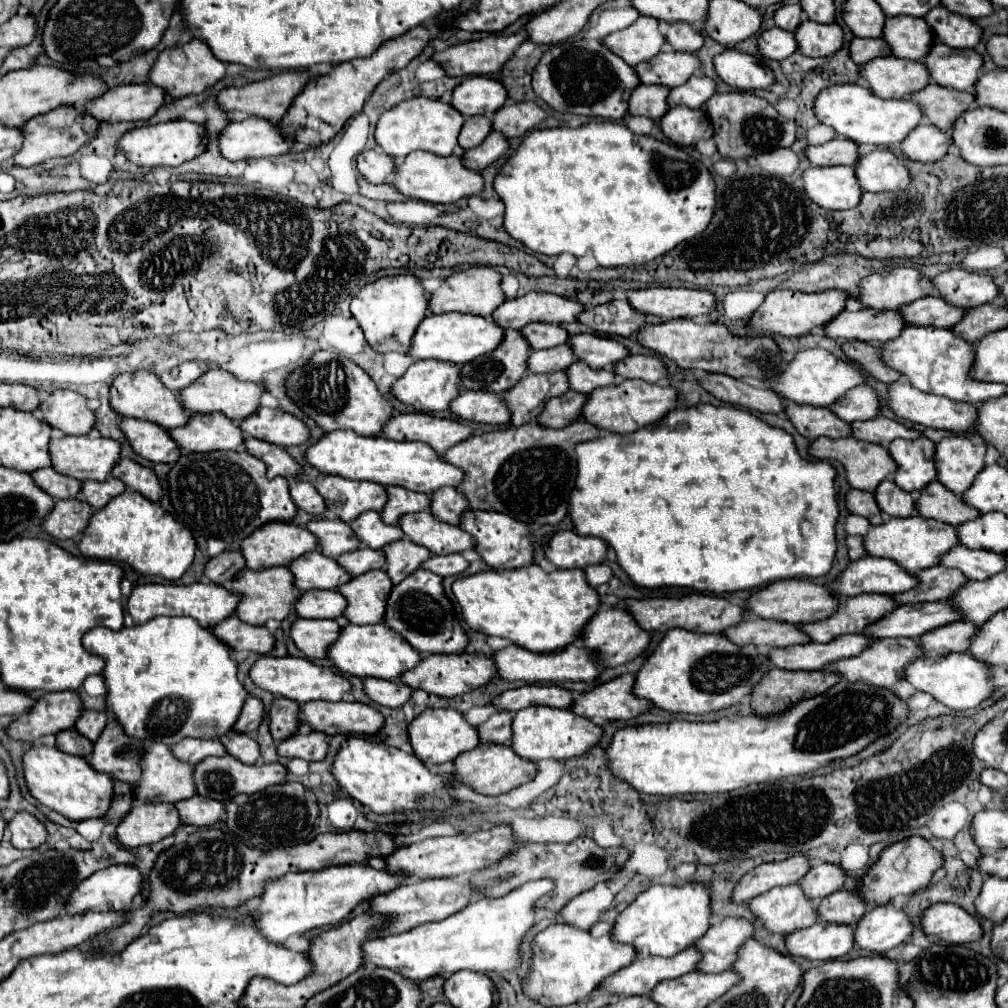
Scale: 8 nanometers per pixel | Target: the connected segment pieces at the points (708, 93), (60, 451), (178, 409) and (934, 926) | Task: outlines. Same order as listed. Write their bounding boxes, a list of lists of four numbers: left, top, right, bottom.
[[668,74,716,108],[50,436,120,480],[110,370,190,428],[920,904,984,944]]

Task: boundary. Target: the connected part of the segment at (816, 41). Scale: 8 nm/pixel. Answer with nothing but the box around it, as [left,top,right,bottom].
[796,20,844,58]

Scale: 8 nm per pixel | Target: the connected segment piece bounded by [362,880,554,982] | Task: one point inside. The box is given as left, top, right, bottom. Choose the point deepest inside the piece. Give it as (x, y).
(485, 937)

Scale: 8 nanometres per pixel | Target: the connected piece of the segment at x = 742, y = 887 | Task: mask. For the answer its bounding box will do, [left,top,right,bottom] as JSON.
[734,854,810,902]

